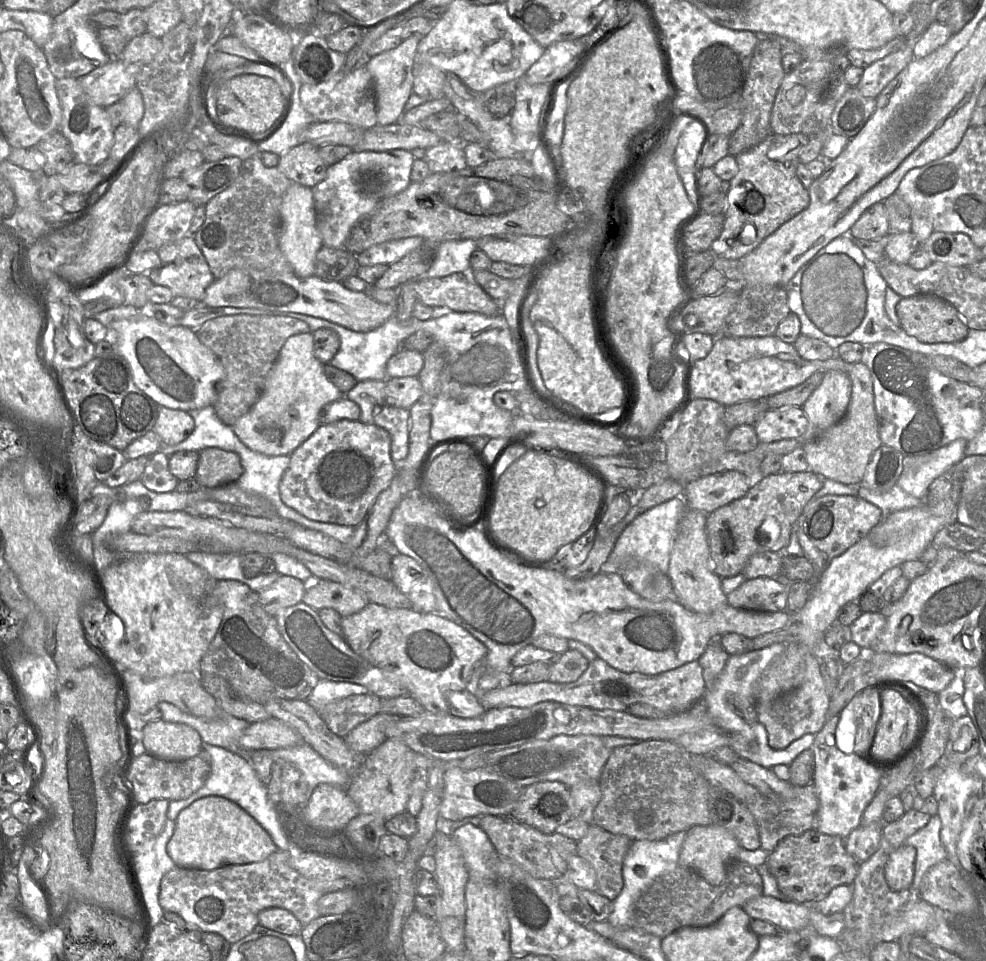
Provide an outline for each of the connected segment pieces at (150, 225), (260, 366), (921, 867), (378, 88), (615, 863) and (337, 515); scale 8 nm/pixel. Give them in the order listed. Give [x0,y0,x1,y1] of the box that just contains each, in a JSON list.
[[144,199,196,250],[193,314,311,426],[905,814,947,896],[366,35,424,125],[576,824,632,901],[279,420,397,527]]

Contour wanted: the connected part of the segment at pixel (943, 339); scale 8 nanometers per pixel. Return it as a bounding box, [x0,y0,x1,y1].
[896,295,969,343]

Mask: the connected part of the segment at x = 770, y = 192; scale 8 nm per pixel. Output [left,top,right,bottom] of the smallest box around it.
[710,133,809,260]

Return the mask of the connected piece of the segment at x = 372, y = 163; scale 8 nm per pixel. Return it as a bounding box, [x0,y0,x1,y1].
[312,149,415,249]

